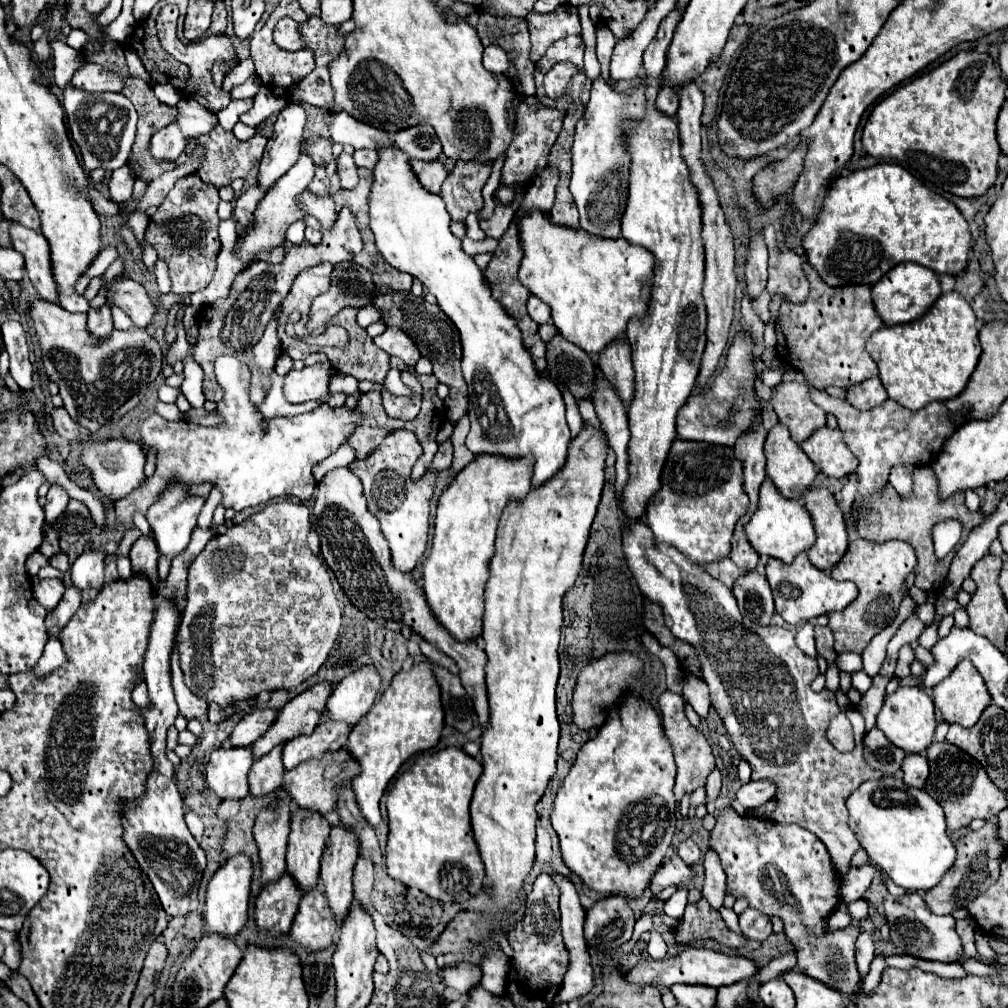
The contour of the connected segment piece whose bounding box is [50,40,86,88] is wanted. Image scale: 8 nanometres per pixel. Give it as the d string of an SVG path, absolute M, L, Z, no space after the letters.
M56 40L50 42L52 52L54 52L54 82L58 88L64 88L72 74L76 72L76 68L82 68L86 64L82 52L70 48L64 40Z

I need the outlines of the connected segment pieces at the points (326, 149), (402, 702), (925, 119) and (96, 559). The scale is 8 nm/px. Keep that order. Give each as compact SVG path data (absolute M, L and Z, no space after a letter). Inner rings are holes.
M320 138L320 140L316 140L316 142L310 142L310 144L306 146L304 154L312 156L314 164L328 164L328 162L332 160L330 146L332 146L332 142L330 142L330 140L326 140L326 138Z
M414 664L410 670L400 670L388 690L374 702L372 710L362 716L362 720L352 728L350 738L348 738L348 752L360 762L362 772L352 780L352 790L356 794L356 802L366 816L366 820L376 826L380 824L380 808L378 802L388 786L388 782L394 778L394 774L400 770L400 766L416 752L430 750L438 744L440 734L444 728L444 712L442 712L442 702L440 702L440 686L436 684L436 678L432 676L432 666L430 664Z
M974 50L958 52L948 62L896 88L880 104L876 104L864 126L862 144L874 158L898 160L900 166L912 172L912 176L916 176L930 190L942 190L962 198L984 196L986 190L996 182L998 174L996 162L1000 156L1000 148L996 140L996 118L1004 102L1004 92L1006 82L988 54L978 54Z
M86 550L72 564L72 582L78 590L88 586L102 588L104 586L104 560L108 558L102 550Z

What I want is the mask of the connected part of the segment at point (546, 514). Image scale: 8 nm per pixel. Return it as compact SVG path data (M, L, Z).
M584 422L582 430L568 448L568 460L564 468L548 484L528 492L524 500L510 500L504 508L498 536L496 554L490 562L490 578L486 582L484 600L484 628L482 638L486 644L486 684L490 700L490 724L482 730L482 766L484 772L476 782L474 798L470 802L472 830L480 848L486 876L492 880L492 894L498 906L508 906L518 896L524 878L532 870L534 862L534 838L536 838L536 804L544 794L544 788L556 774L556 748L560 736L560 724L556 718L554 692L558 682L558 644L560 628L564 622L562 598L574 586L580 568L582 554L588 542L590 524L594 520L600 492L604 486L604 460L608 456L608 440L600 428Z

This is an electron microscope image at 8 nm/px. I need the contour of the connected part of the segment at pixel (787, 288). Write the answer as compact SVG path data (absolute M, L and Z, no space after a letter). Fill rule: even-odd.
M768 225L763 230L763 236L769 252L766 290L770 296L780 296L782 302L802 304L810 288L802 272L802 258L788 248L781 251L781 241L774 225Z

